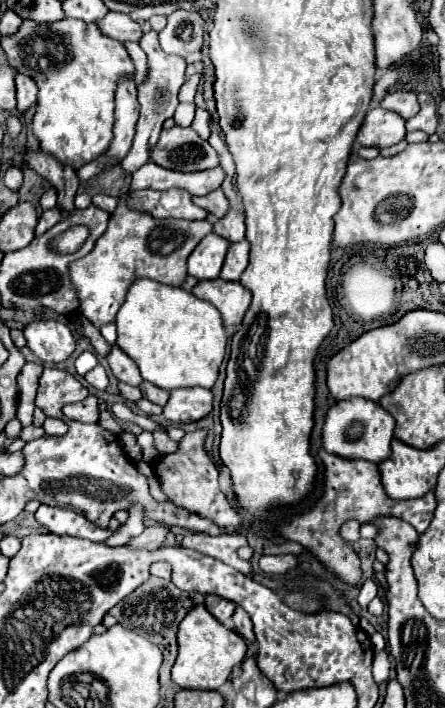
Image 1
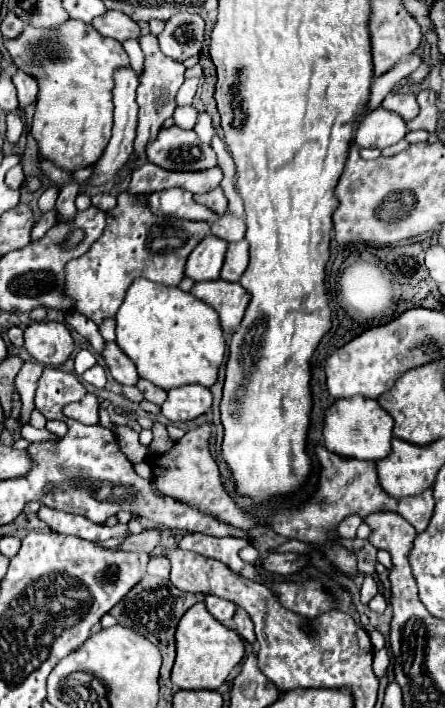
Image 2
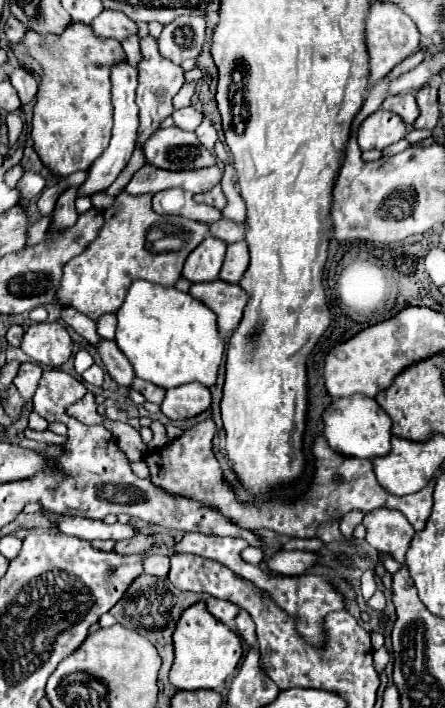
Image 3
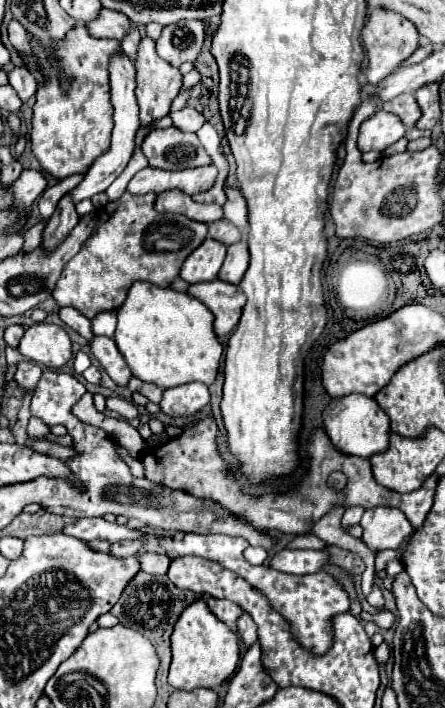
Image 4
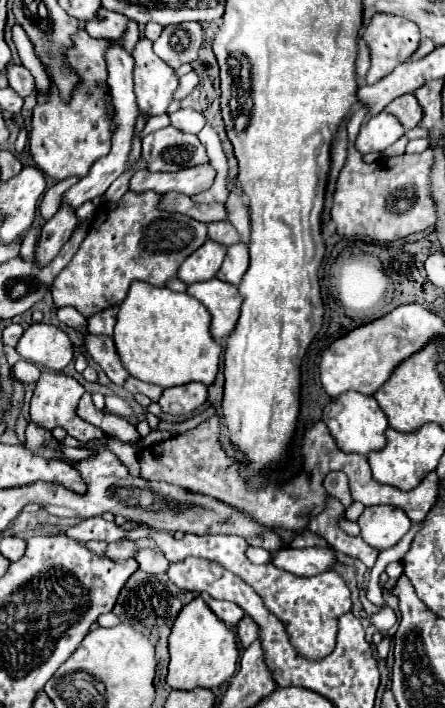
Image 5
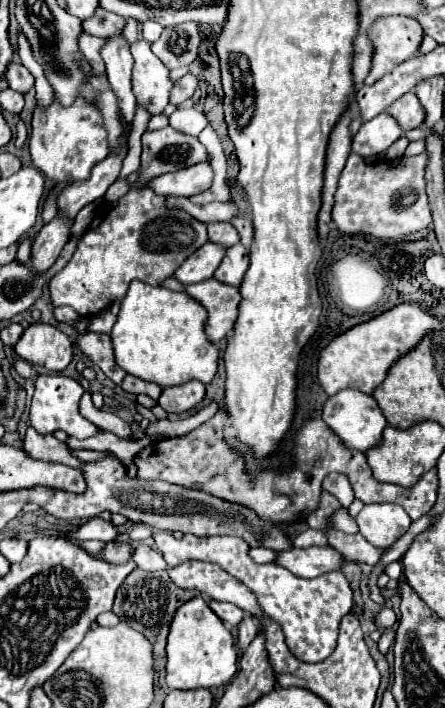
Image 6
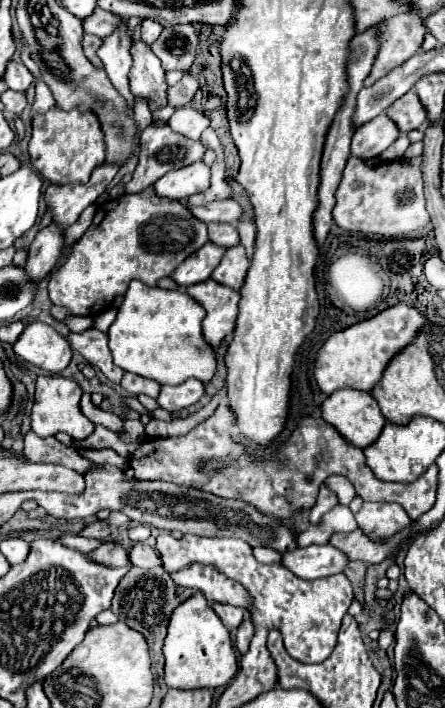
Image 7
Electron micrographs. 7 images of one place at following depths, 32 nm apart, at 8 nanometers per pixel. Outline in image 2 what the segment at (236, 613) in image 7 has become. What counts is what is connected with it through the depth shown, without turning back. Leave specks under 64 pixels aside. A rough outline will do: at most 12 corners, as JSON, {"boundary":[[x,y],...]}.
{"boundary":[[206,596],[208,612],[222,624],[228,624],[236,604]]}

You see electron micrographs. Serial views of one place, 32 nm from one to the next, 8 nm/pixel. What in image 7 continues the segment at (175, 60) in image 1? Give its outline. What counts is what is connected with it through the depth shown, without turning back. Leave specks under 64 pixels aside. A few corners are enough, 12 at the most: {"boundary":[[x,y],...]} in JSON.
{"boundary":[[132,44],[132,94],[152,112],[164,108],[168,84],[158,56]]}

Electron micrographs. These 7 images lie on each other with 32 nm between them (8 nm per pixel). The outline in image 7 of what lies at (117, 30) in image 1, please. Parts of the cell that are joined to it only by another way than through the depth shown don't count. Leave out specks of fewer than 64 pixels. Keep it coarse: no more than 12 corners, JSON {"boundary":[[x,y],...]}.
{"boundary":[[96,8],[84,32],[106,38],[120,26],[120,16]]}

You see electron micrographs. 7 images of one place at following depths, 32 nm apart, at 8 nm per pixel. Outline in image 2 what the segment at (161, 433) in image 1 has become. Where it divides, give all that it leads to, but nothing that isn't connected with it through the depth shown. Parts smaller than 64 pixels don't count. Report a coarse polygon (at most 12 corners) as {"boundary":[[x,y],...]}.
{"boundary":[[155,422],[150,449],[158,454],[170,450],[175,442],[166,427]]}

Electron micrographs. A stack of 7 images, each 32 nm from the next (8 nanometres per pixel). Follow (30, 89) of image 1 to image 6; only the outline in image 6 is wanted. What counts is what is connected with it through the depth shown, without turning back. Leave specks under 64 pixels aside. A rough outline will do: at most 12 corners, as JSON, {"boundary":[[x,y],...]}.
{"boundary":[[8,64],[10,88],[28,94],[34,76],[22,64]]}

